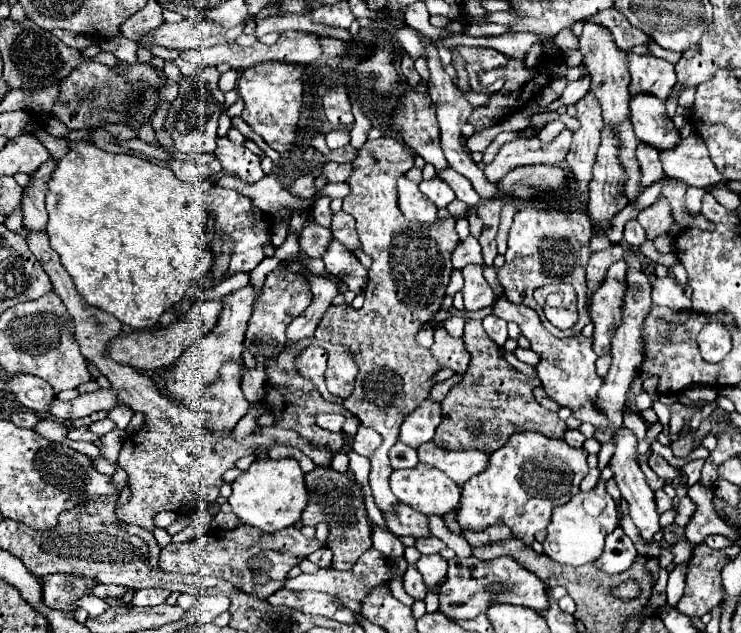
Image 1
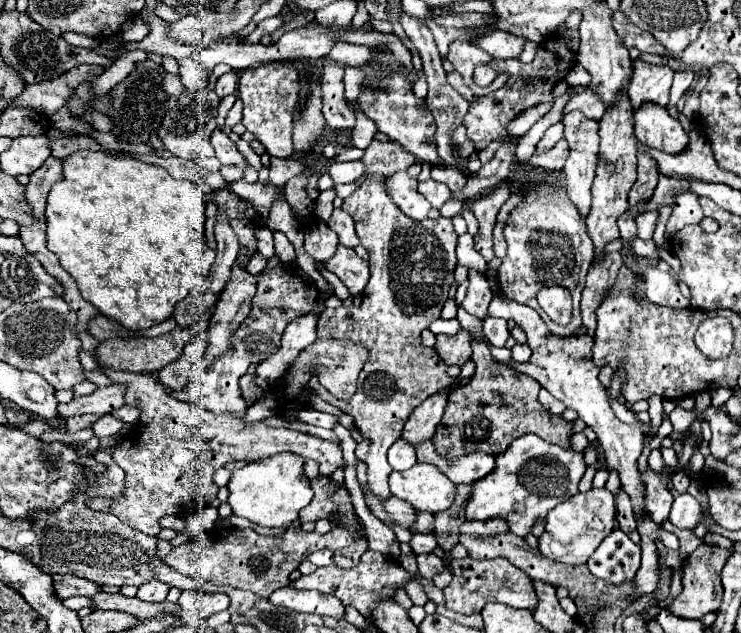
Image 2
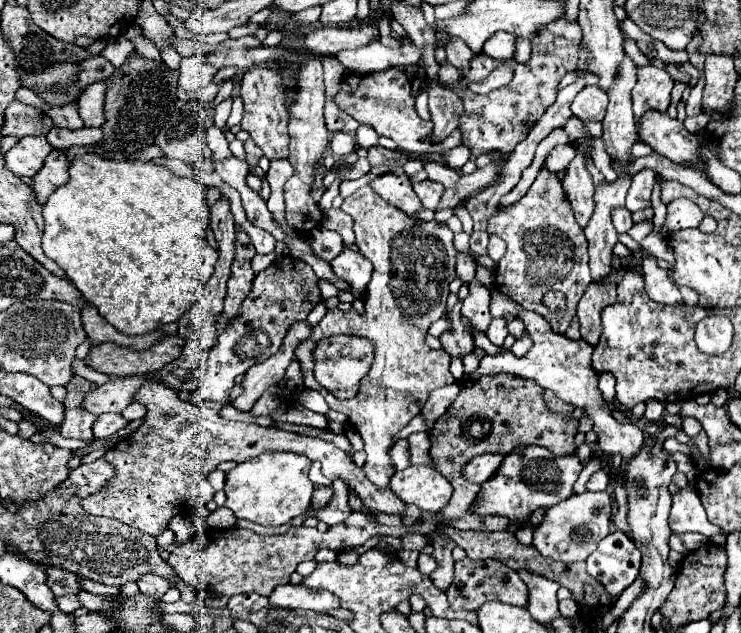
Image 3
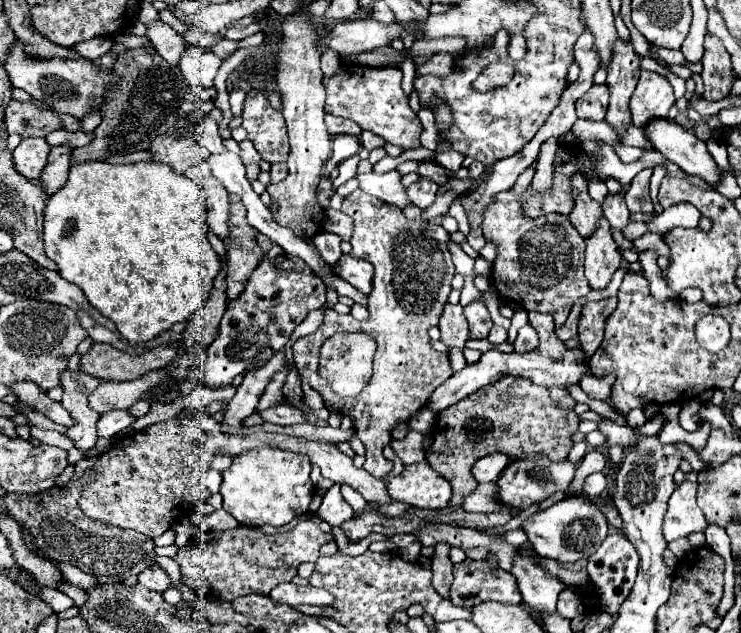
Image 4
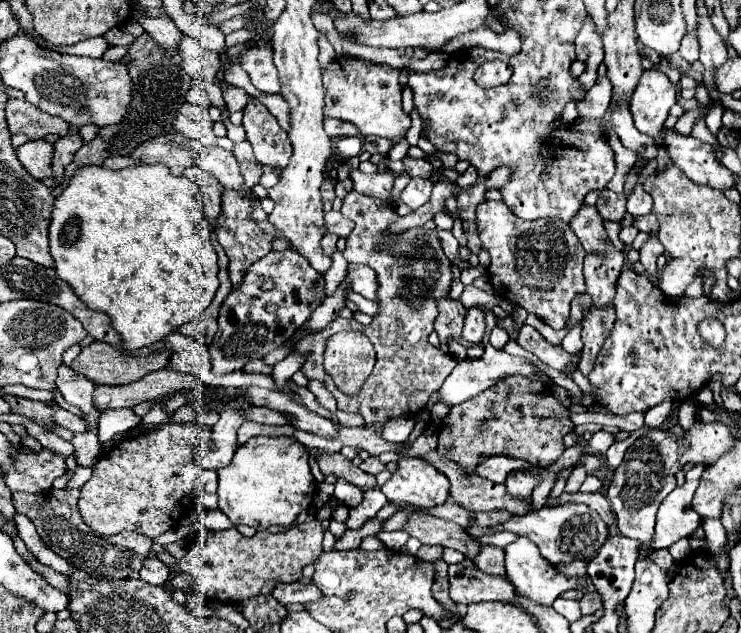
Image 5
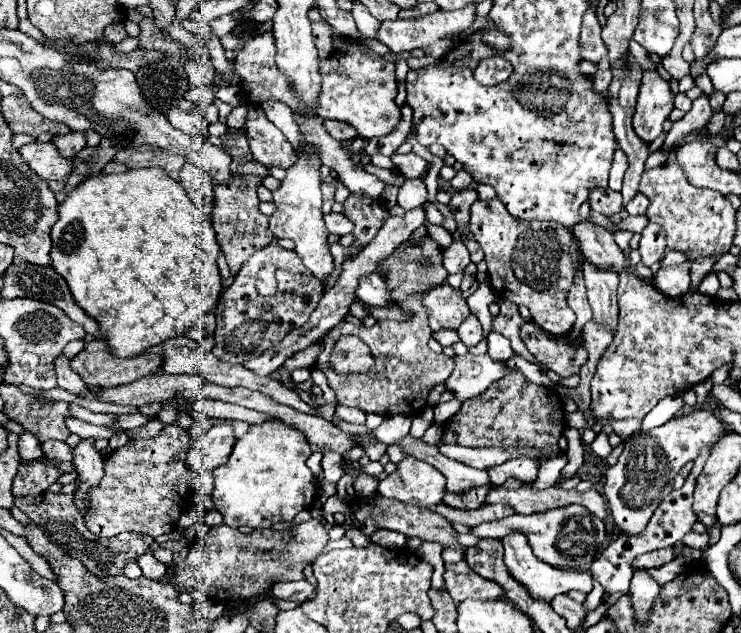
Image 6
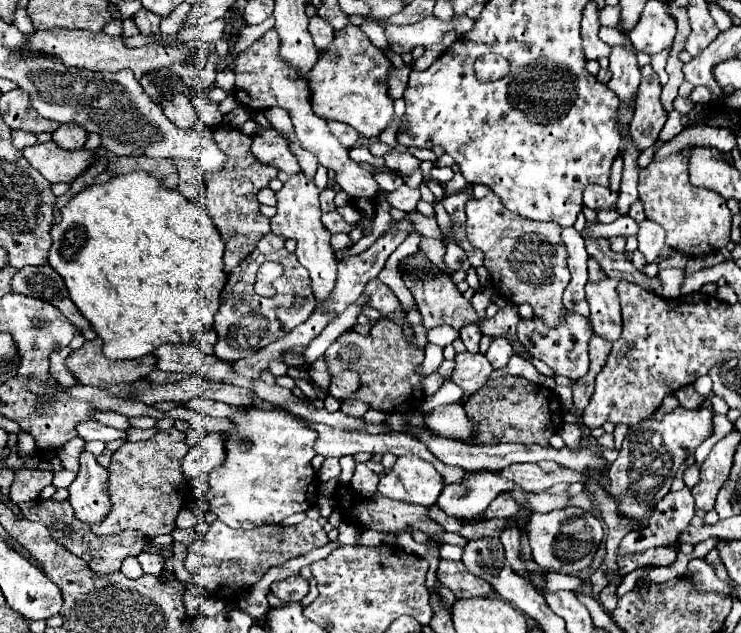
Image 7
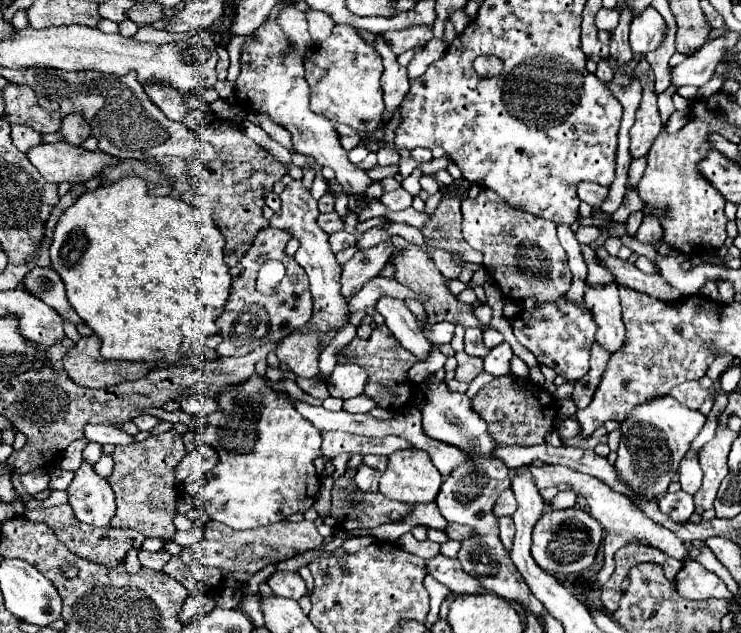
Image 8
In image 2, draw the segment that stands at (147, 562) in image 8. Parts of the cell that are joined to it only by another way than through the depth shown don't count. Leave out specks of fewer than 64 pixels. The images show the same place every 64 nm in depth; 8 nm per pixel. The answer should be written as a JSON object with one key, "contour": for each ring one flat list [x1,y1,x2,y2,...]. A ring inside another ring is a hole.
{"contour":[[150,580,148,584,142,584,142,586,138,588,136,598,144,600,144,602,164,602,164,600,166,600,168,590,170,590,170,588,168,588,164,582]]}

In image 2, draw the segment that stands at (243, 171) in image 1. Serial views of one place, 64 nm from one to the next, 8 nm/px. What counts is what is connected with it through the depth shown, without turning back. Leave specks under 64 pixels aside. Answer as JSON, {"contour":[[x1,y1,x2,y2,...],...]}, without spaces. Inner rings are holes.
{"contour":[[214,132,212,134,212,146,216,150,216,158,222,162,222,166,238,166,244,170,244,180,246,182,256,182,258,180,258,172,246,162,244,154,236,148,234,142,230,142,230,138,224,132]]}

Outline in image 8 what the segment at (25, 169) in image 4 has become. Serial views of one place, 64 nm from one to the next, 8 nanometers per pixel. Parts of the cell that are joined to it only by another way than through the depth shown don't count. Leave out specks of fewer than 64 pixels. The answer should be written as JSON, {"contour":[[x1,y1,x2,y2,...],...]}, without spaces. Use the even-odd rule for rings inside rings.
{"contour":[[64,142,56,144,40,144,26,152,28,160,38,168,38,172,54,184,60,182,86,182,108,164,118,164,116,158,100,152,100,150,84,150]]}

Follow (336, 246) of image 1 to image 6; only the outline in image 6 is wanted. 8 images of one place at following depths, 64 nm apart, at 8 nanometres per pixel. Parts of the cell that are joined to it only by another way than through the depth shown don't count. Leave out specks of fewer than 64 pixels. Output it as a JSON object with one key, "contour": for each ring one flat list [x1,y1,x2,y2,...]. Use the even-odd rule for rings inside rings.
{"contour":[[378,272,366,274,360,278,358,290,356,290,358,300,370,304,370,306,388,306,388,292,384,292,384,280]]}

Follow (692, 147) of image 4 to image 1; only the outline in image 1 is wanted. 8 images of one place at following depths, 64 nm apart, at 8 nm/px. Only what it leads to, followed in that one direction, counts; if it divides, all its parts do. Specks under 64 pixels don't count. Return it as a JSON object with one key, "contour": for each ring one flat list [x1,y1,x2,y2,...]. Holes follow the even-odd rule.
{"contour":[[638,94,630,100,630,120,634,124,636,138,654,148,668,150,680,142,680,134,668,114,664,112,664,100,650,94]]}

